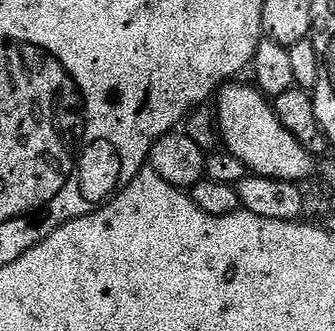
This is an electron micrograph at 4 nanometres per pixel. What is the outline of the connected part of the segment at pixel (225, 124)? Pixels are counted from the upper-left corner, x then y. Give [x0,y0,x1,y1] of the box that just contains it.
[217,82,316,182]

